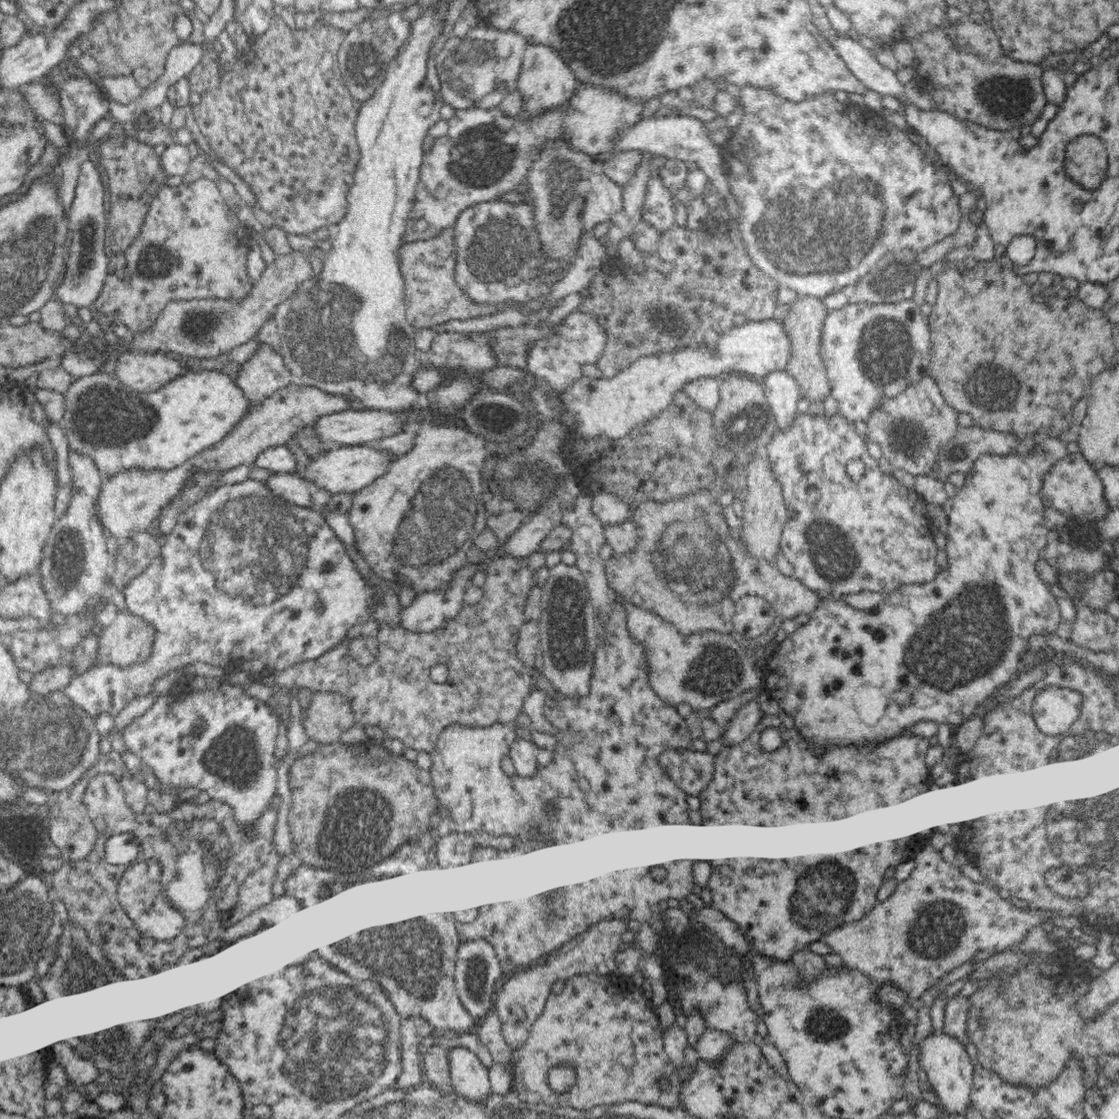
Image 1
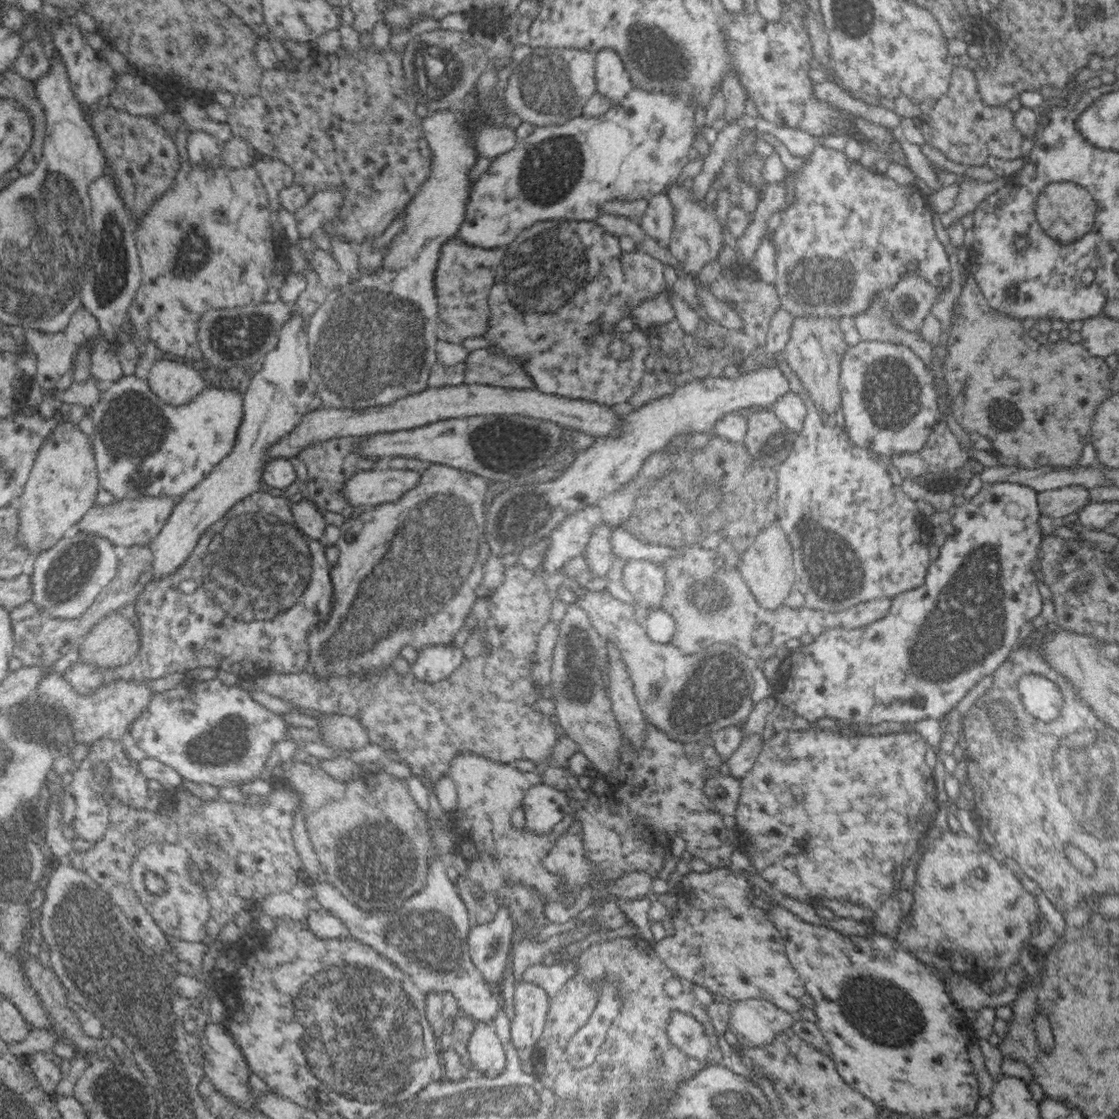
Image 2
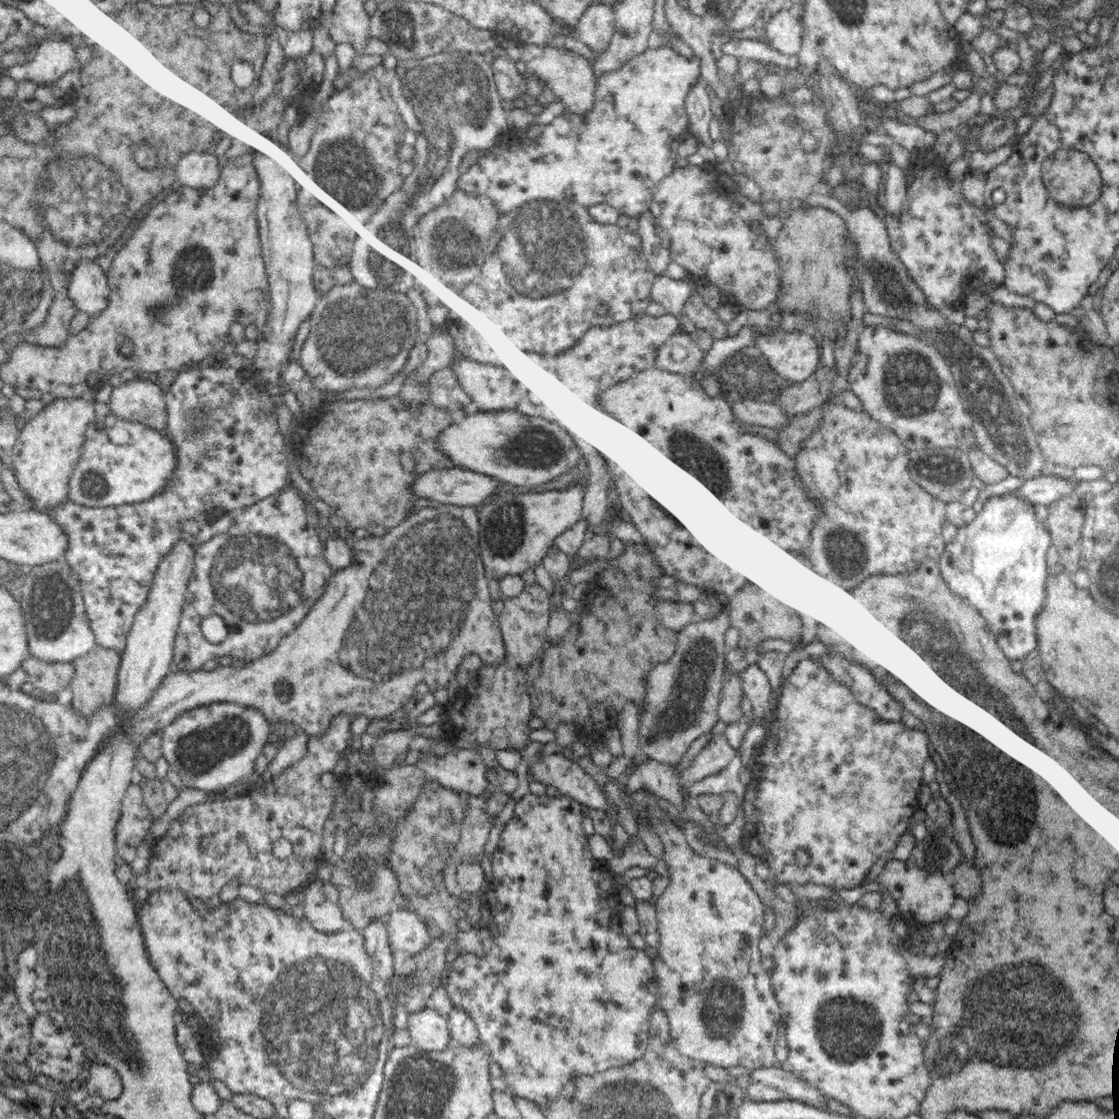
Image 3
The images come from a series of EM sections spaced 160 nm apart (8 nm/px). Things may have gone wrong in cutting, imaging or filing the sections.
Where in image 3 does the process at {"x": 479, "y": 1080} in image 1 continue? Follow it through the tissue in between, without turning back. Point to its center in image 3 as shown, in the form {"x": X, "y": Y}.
{"x": 430, "y": 1031}

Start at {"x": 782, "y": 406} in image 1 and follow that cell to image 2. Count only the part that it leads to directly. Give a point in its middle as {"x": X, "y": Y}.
{"x": 791, "y": 411}

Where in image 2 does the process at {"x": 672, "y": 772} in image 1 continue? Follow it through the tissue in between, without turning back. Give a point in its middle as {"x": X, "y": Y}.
{"x": 723, "y": 790}

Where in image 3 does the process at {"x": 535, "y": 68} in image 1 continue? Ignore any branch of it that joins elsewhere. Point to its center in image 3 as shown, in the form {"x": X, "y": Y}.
{"x": 595, "y": 29}

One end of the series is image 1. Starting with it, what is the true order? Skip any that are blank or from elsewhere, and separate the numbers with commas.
1, 2, 3

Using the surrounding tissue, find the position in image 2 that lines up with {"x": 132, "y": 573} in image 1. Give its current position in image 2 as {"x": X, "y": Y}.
{"x": 141, "y": 572}

